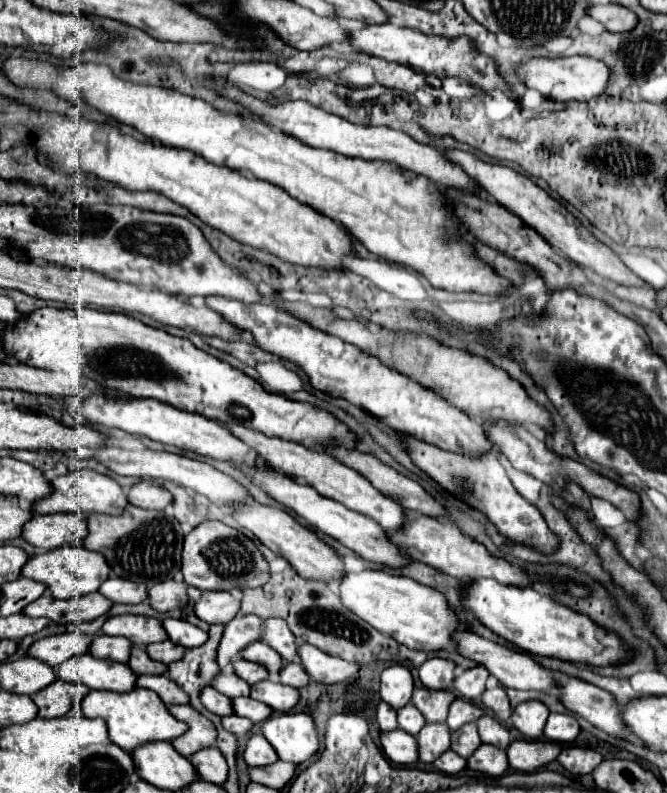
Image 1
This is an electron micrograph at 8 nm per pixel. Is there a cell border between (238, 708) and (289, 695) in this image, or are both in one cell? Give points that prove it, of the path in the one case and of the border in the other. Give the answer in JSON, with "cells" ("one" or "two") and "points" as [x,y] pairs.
{"cells":"two","points":[[249,696],[251,699],[265,703],[274,712]]}

